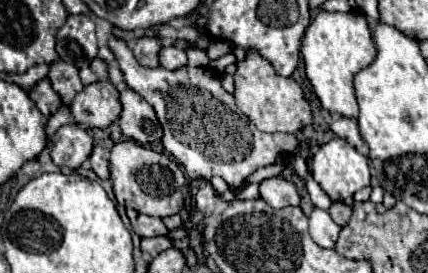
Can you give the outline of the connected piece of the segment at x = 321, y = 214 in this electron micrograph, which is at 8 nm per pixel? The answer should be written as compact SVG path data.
M314 208L310 214L310 236L322 248L334 248L340 226L330 218L326 210Z

